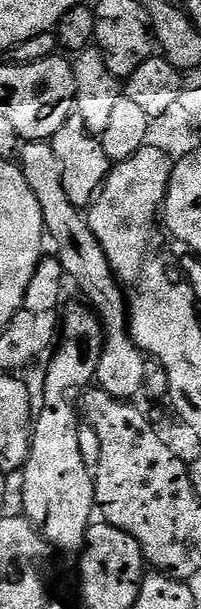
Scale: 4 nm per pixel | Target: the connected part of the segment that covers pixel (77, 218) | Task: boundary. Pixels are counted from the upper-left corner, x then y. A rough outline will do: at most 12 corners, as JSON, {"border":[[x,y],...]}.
{"border":[[45,141],[17,161],[64,274],[103,325],[98,388],[126,402],[149,361],[129,297]]}

